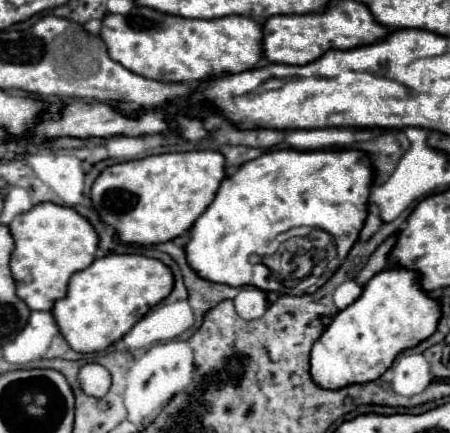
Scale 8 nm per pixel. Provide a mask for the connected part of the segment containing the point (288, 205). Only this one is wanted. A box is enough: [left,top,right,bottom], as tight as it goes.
[186,150,374,292]

